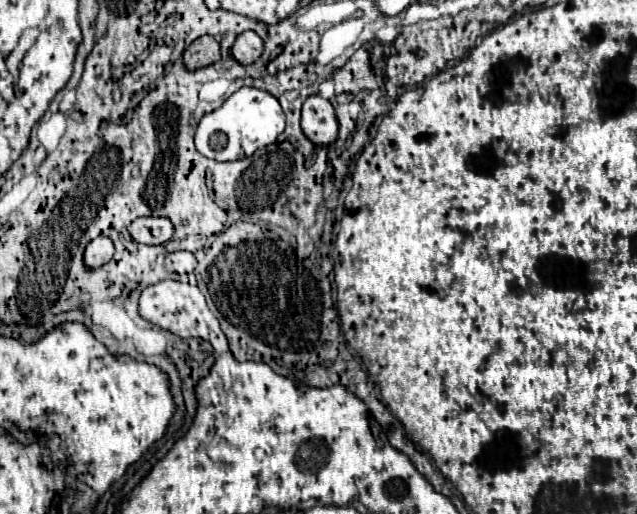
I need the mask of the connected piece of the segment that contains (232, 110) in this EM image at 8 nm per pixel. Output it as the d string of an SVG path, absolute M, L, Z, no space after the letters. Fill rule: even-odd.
M241 87L219 109L207 113L195 135L195 147L201 155L225 163L251 157L259 147L267 147L285 131L285 115L279 101L267 91L255 87Z

